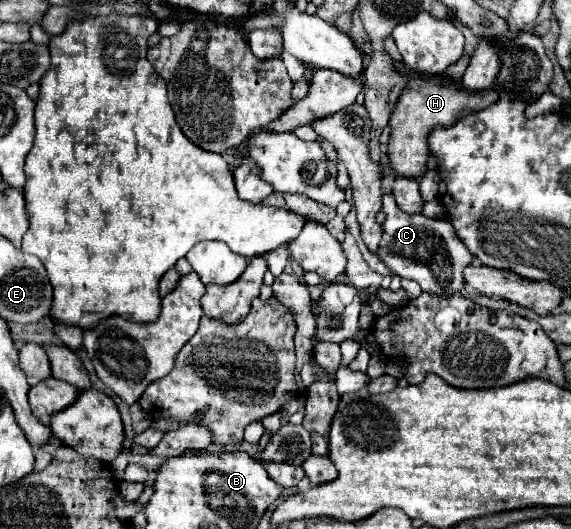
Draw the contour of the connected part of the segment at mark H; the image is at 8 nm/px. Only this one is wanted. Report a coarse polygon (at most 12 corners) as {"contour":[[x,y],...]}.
{"contour":[[414,78],[390,118],[396,174],[426,170],[428,132],[484,110],[498,90]]}

